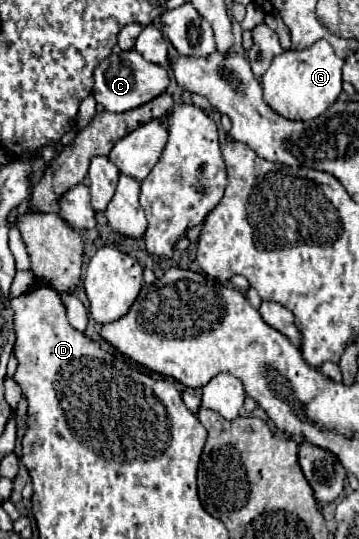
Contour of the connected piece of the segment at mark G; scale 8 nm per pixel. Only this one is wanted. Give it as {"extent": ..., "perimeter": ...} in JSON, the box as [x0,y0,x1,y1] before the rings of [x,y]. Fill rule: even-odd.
{"extent":[261,41,343,121],"perimeter":[[[317,41],[303,51],[283,51],[273,59],[271,67],[261,79],[265,103],[289,121],[309,121],[323,115],[341,93],[343,59],[335,55],[327,41]]]}

